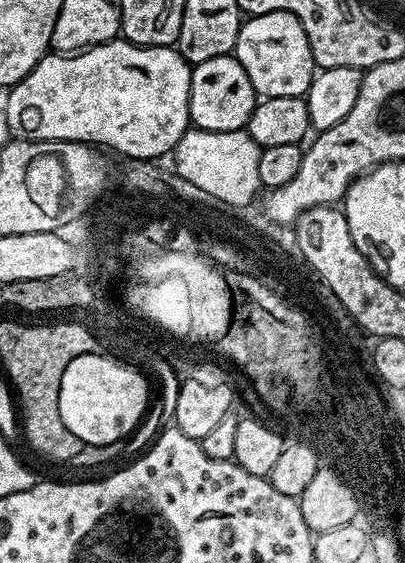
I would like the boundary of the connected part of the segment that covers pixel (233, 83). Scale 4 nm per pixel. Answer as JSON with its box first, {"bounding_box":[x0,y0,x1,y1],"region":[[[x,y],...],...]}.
{"bounding_box":[188,54,258,132],"region":[[[232,54],[214,56],[214,60],[202,60],[192,66],[188,117],[195,129],[210,132],[245,129],[257,101],[258,95],[250,84],[250,76],[246,76],[246,68],[242,68],[242,64]]]}

